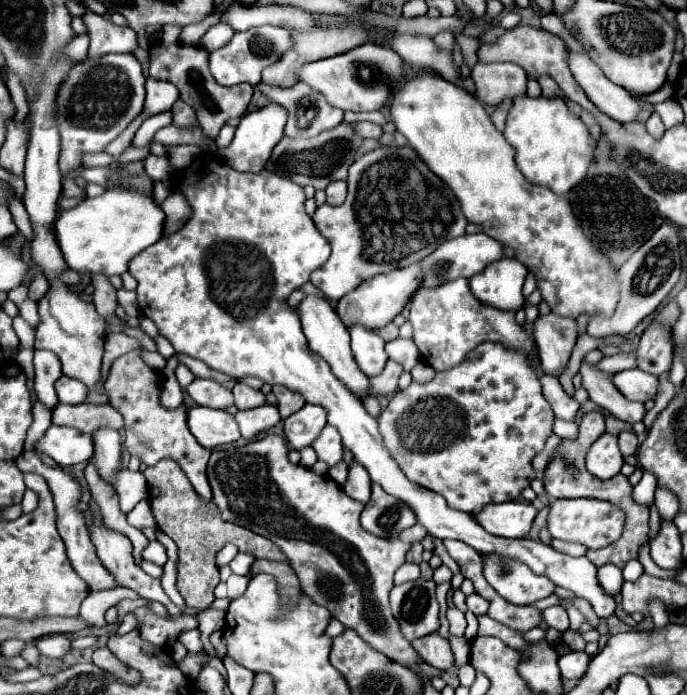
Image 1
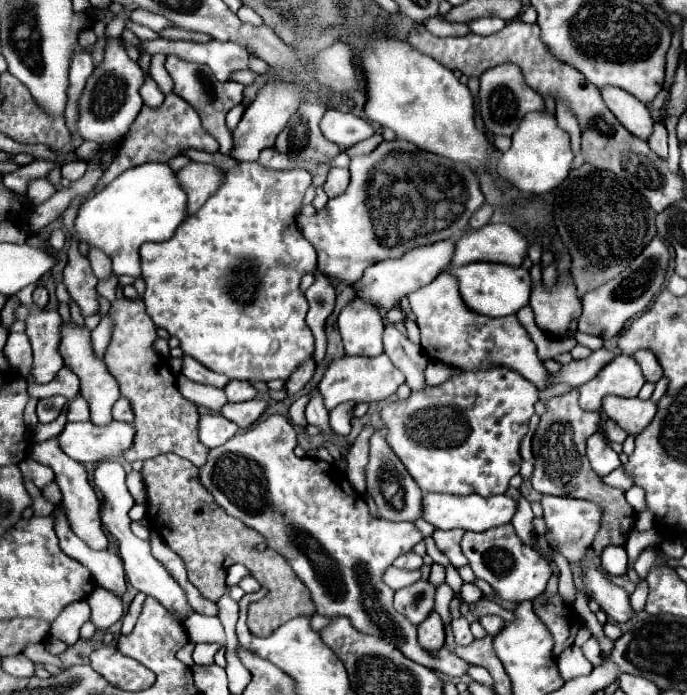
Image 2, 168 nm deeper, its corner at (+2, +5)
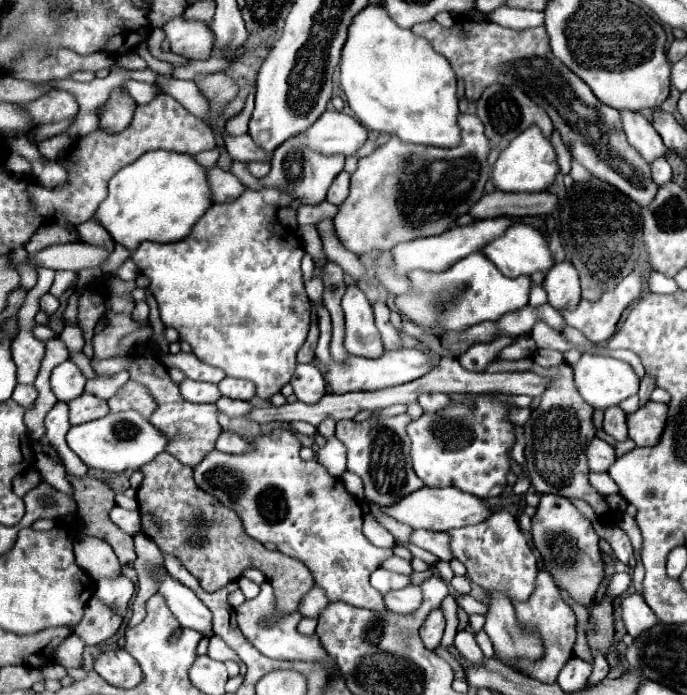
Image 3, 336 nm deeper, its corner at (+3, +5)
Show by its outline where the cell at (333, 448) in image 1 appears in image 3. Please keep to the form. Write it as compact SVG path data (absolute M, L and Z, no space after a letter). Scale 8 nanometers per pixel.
M298 364L290 380L294 394L304 404L316 404L326 394L326 384L314 364Z

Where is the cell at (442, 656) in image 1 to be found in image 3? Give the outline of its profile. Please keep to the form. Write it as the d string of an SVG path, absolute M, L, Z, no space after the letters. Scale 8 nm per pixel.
M432 610L424 624L420 626L420 638L424 642L424 646L428 650L434 650L440 640L442 640L442 634L444 634L444 616L442 616L442 610Z

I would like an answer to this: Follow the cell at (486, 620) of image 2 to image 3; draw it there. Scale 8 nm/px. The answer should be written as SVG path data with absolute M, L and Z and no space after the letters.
M454 596L456 598L456 602L458 602L458 606L462 606L464 610L466 610L466 614L474 614L474 612L478 612L478 614L488 614L488 606L486 604L482 604L482 602L478 602L478 600L474 600L472 596Z

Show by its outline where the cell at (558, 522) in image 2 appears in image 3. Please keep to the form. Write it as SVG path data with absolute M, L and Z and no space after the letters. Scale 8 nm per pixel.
M542 494L538 512L532 518L532 540L536 550L542 554L544 570L552 574L554 582L564 588L578 604L588 606L604 578L598 536L592 530L592 522L568 498Z

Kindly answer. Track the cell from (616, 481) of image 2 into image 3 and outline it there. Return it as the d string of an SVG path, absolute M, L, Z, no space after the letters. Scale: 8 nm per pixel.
M604 472L604 474L590 474L590 484L604 496L610 496L610 494L618 494L618 488L616 488L616 482L610 480L610 476Z

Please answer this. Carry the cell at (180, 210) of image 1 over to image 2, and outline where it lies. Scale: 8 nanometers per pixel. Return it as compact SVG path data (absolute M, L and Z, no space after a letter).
M189 162L183 170L177 172L177 176L189 198L189 214L197 212L225 180L225 172L221 168L199 162Z

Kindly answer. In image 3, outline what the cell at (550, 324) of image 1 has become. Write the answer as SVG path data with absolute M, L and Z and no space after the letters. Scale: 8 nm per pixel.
M570 262L554 264L546 278L544 278L544 290L548 294L548 304L556 310L572 310L580 302L580 284L578 284L578 272Z

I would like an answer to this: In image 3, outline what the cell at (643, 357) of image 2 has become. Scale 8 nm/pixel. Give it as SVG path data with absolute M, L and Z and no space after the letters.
M646 374L646 376L642 378L642 382L640 382L640 392L638 392L638 396L640 396L640 404L646 404L646 402L650 400L650 394L652 394L654 388L656 388L654 378L652 378L650 374Z

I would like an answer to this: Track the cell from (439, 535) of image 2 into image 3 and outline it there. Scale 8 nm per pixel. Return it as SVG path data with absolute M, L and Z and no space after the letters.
M414 530L410 538L412 544L436 554L440 560L450 562L454 556L452 556L452 550L448 548L448 540L450 540L448 532L428 532L428 530Z

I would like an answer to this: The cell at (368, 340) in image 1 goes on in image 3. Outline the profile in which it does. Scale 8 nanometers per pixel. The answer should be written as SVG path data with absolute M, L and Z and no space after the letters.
M358 286L346 288L342 308L346 316L346 336L344 336L346 350L354 356L380 358L384 348L380 342L378 328L374 324L372 306Z

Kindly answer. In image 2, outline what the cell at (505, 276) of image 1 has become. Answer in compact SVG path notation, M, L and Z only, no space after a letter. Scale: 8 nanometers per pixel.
M473 262L459 268L451 268L449 272L459 282L459 294L463 302L477 314L499 318L517 314L523 306L529 304L531 276L525 268L513 268L507 264L491 264L491 262Z

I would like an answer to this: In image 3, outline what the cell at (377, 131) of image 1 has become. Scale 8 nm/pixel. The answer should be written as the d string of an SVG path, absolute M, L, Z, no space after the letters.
M326 110L312 128L306 132L306 142L312 150L322 154L356 154L364 142L366 142L366 128L352 116L338 112L338 110Z

